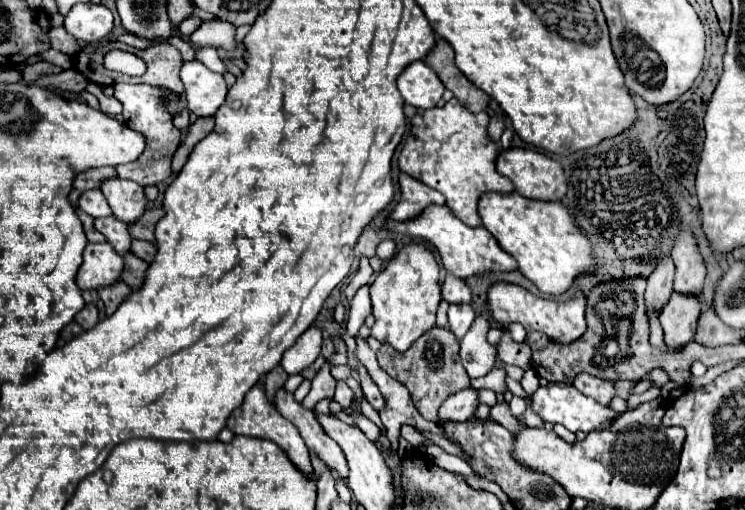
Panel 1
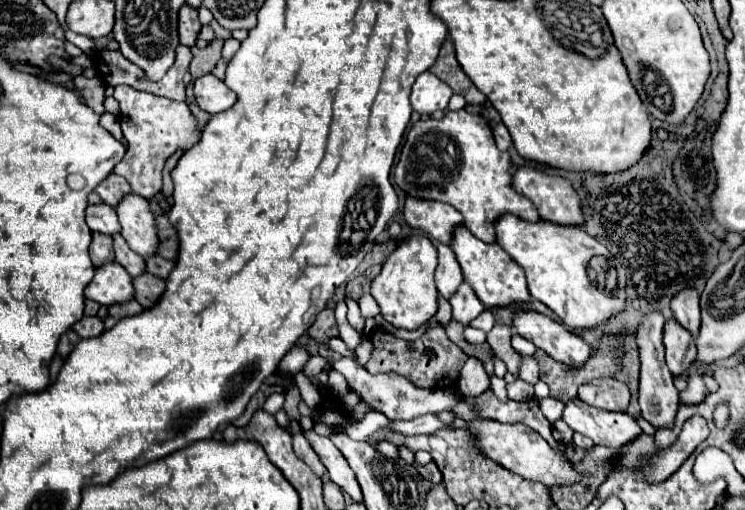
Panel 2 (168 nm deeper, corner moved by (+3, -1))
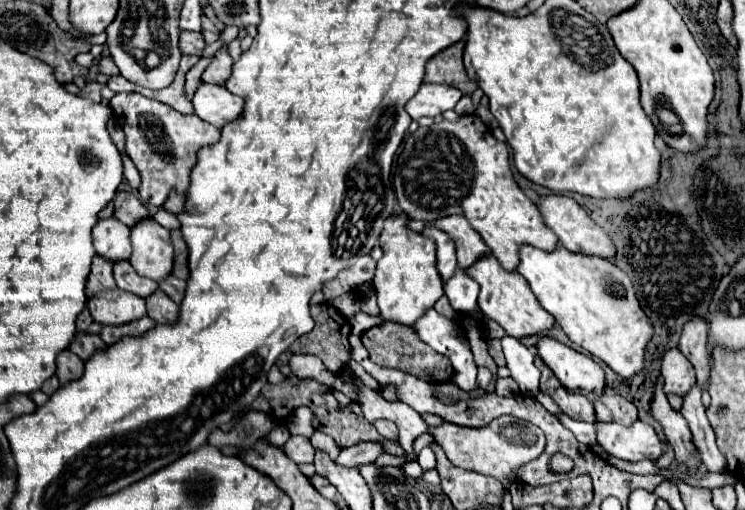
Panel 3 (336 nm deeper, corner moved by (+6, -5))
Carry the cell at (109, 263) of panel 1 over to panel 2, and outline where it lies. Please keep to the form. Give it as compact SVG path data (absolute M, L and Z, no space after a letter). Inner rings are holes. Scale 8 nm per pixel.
M105 263L85 289L85 297L99 305L115 305L133 299L133 277L119 263Z

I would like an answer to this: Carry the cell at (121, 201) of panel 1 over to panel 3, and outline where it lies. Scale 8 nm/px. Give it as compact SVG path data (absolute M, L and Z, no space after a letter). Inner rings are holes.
M144 217L130 227L130 241L130 265L140 275L158 281L172 271L174 249L170 243L170 231L158 225L152 217Z

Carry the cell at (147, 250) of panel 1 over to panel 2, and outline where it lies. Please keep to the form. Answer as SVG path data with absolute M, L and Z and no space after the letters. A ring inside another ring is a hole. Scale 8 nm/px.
M155 255L155 257L151 257L151 259L147 261L147 273L157 275L159 279L167 279L169 273L173 271L173 267L175 267L173 261L167 261L167 259L159 257L159 255Z

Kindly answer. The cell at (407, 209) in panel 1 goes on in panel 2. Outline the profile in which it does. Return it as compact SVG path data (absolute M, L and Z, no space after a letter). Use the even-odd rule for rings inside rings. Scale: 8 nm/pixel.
M407 197L403 217L413 229L433 235L435 241L445 245L451 245L455 227L463 225L463 215L451 205L439 201L419 201L413 197Z

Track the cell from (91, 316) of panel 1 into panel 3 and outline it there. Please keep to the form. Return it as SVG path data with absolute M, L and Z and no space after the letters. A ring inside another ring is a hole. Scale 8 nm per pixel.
M78 331L70 343L70 351L76 353L80 359L90 357L96 349L104 349L106 343L100 339L100 335L92 335L92 333L84 333Z

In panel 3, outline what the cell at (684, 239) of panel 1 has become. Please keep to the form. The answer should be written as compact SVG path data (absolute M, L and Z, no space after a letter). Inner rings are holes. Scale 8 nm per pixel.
M692 315L680 333L680 351L694 365L696 379L706 389L706 381L710 375L710 351L708 351L708 325L700 315Z

